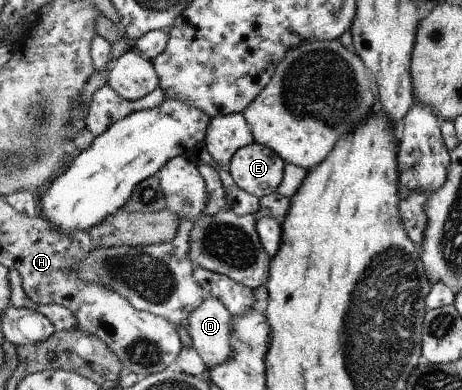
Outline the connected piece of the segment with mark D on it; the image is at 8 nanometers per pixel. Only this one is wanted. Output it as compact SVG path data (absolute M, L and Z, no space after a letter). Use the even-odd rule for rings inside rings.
M206 295L197 309L189 313L187 332L192 347L203 363L211 369L233 357L231 339L231 313L217 297Z

